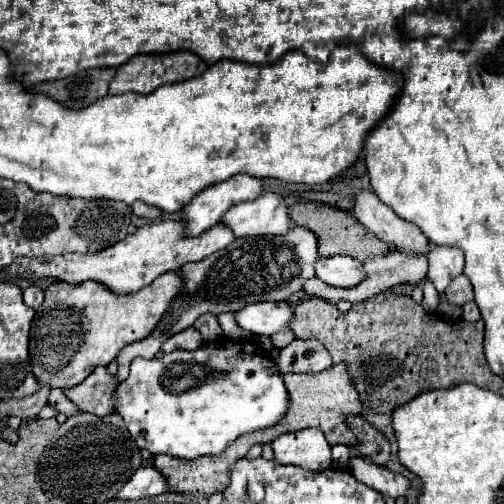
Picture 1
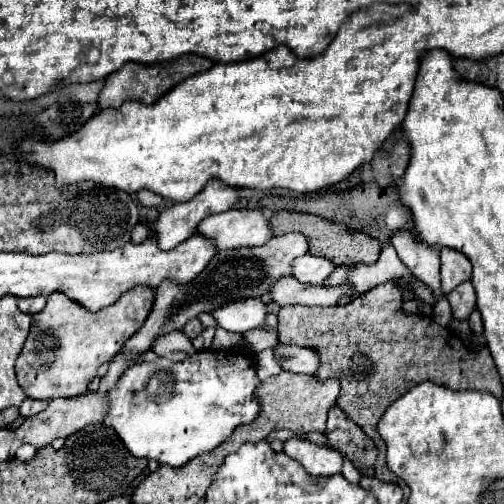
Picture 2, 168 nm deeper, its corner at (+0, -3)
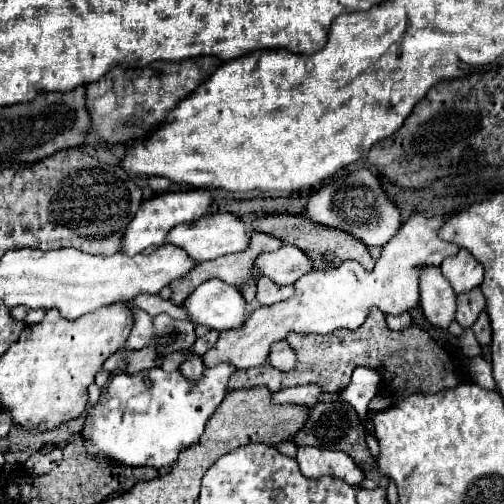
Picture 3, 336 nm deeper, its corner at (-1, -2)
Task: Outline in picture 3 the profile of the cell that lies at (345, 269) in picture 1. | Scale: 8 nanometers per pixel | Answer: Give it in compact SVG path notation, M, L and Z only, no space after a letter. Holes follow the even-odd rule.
M293 245L261 255L255 265L259 267L261 275L273 279L277 285L293 285L301 275L313 271L313 259Z

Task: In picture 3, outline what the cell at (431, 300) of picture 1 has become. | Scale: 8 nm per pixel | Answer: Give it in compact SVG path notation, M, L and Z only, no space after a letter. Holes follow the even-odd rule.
M413 215L383 247L373 271L365 271L357 261L345 261L335 269L311 271L303 275L301 279L297 279L295 295L291 299L269 307L257 307L249 313L245 325L239 331L221 333L215 347L211 347L203 355L205 367L213 367L223 361L233 363L237 369L263 365L269 357L271 345L285 339L287 333L295 331L327 335L337 329L357 329L365 321L371 307L379 307L383 313L389 315L409 311L419 303L419 271L425 265L439 265L445 257L459 251L457 245L441 241L437 237L437 229L443 225L445 217L447 215L437 215L427 219L423 215Z

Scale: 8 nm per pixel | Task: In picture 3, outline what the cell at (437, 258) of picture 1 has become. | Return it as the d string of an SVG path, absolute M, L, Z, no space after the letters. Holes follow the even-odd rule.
M461 249L457 255L447 257L441 263L441 271L455 293L471 291L483 281L483 265L465 249Z

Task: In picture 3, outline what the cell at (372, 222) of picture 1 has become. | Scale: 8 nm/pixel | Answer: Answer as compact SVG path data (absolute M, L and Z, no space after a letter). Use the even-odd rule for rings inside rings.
M423 267L419 275L421 307L425 317L445 329L455 319L455 291L449 281L441 275L439 267Z

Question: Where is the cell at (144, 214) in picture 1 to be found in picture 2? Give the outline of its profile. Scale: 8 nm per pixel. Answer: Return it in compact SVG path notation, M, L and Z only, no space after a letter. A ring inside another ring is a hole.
M140 190L138 192L138 200L140 200L140 204L144 204L144 206L158 206L158 204L162 204L162 196L160 194L154 194L154 192L150 192L150 190Z

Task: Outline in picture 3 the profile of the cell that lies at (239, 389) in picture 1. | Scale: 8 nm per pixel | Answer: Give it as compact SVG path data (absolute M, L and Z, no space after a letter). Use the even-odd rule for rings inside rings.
M219 363L215 367L205 367L199 381L189 381L181 375L179 369L163 371L161 367L145 369L139 373L115 373L107 385L107 391L101 395L99 403L89 411L83 427L83 439L89 443L89 455L103 455L117 463L131 465L131 467L173 467L177 463L177 455L197 443L201 439L207 421L217 411L221 401L227 397L227 383L231 375L237 371L231 363Z

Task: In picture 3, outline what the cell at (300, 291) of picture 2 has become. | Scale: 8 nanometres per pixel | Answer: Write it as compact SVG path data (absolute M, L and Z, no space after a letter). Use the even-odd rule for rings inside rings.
M261 277L257 281L257 301L261 305L273 305L273 303L285 301L289 297L293 297L293 285L279 287L277 283L273 283L271 279L265 279L265 277Z

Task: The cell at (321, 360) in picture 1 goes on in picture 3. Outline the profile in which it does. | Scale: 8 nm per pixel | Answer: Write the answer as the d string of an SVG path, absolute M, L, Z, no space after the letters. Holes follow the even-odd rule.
M277 341L271 345L269 363L279 371L293 371L295 363L295 351L289 347L287 341Z

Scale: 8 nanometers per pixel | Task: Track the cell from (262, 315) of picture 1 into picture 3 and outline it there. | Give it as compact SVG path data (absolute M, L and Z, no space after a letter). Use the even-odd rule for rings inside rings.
M219 279L201 283L185 299L183 309L189 311L193 325L207 325L215 331L237 331L247 319L243 293Z

